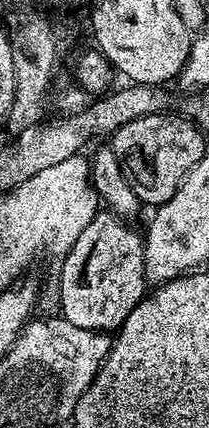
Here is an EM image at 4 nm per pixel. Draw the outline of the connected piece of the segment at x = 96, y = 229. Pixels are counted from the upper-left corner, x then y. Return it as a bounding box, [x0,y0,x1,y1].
[59,211,145,331]

